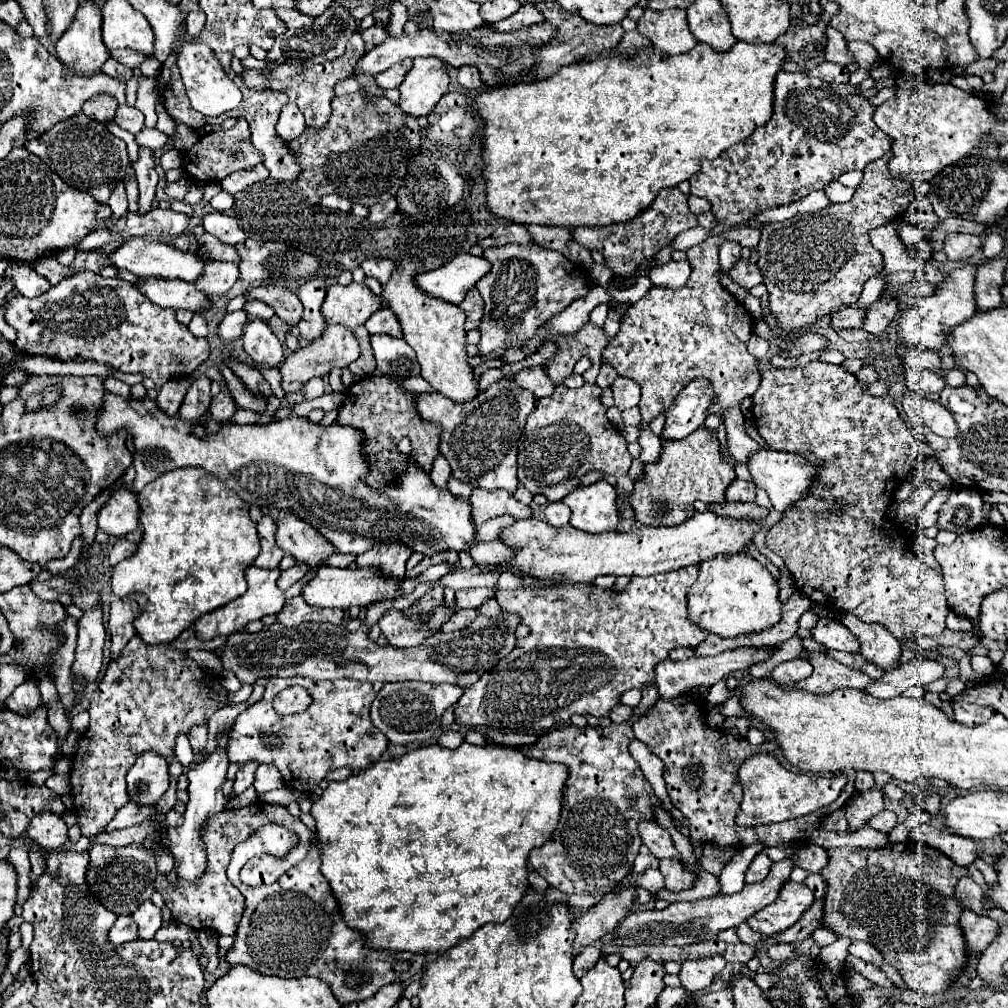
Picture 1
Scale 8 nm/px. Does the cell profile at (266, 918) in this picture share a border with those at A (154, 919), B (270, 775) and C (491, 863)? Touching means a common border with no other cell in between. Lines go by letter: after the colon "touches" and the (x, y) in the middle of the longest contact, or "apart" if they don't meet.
A: apart
B: apart
C: touches (342, 917)

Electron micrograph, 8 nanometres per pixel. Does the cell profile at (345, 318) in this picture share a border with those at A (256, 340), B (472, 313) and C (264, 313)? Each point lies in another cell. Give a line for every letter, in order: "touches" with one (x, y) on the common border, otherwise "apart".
A: apart
B: apart
C: apart

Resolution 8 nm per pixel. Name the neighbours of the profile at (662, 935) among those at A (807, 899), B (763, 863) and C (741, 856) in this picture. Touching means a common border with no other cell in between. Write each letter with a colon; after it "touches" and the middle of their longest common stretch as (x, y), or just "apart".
A: touches (768, 904)
B: touches (764, 879)
C: touches (735, 892)

